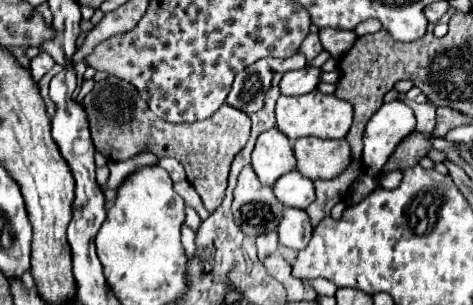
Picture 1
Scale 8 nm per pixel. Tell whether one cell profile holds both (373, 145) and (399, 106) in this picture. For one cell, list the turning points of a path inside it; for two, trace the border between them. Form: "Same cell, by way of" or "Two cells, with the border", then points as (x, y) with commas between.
Same cell, by way of (376, 142)

